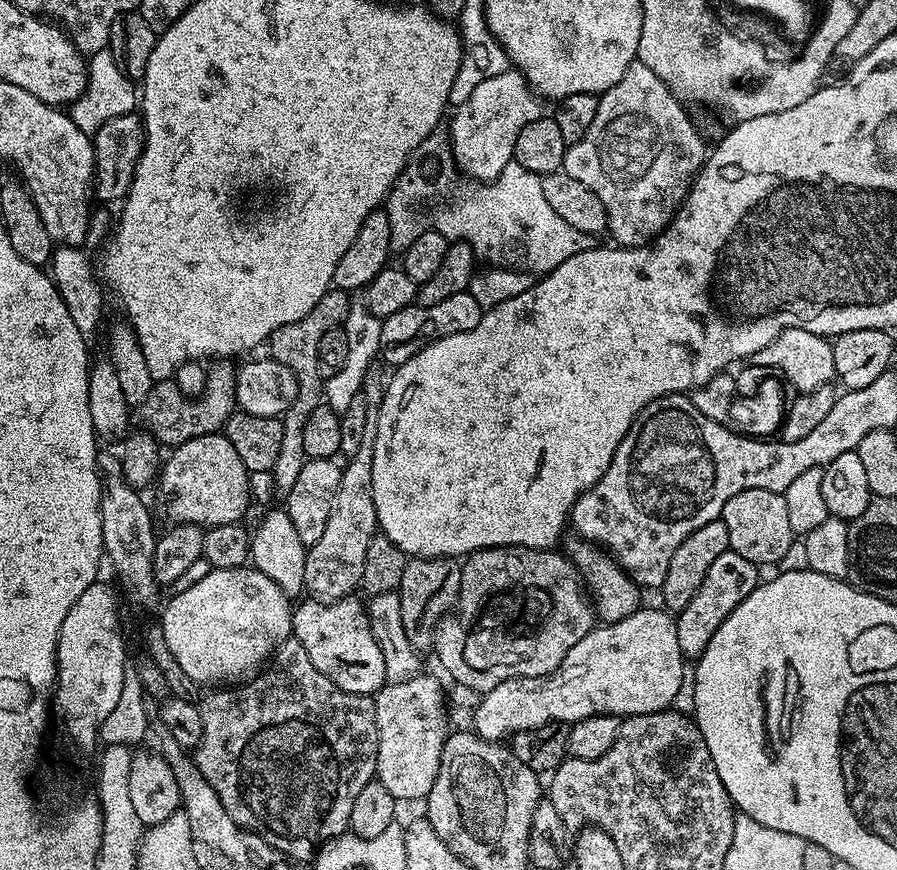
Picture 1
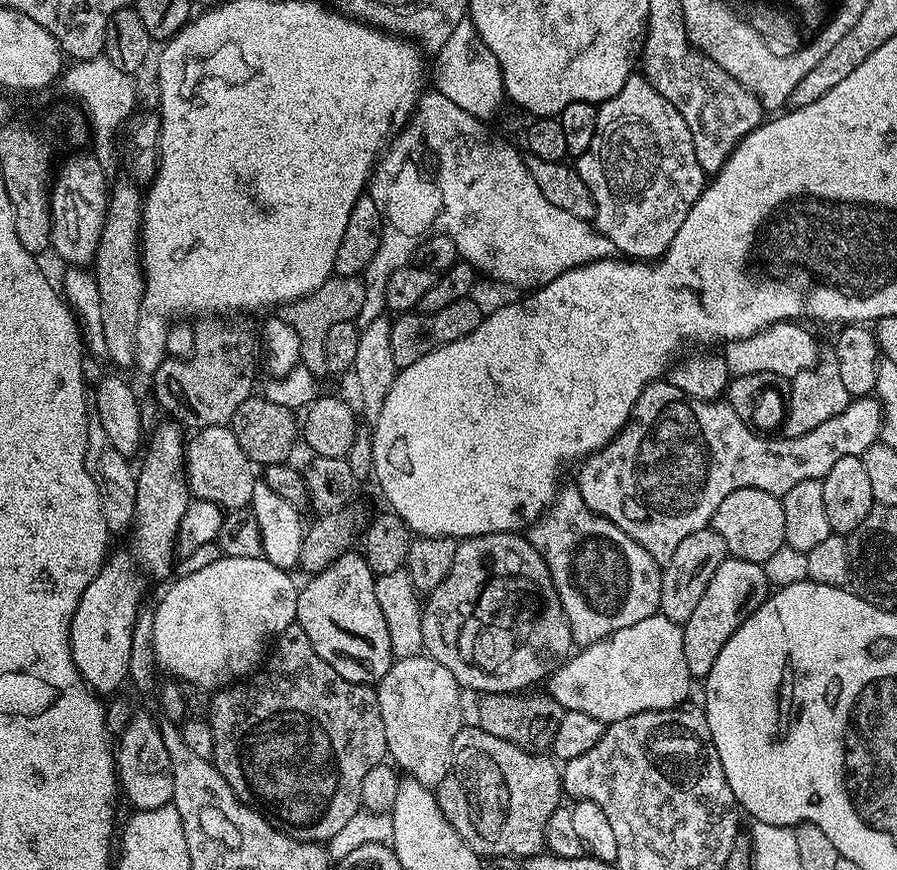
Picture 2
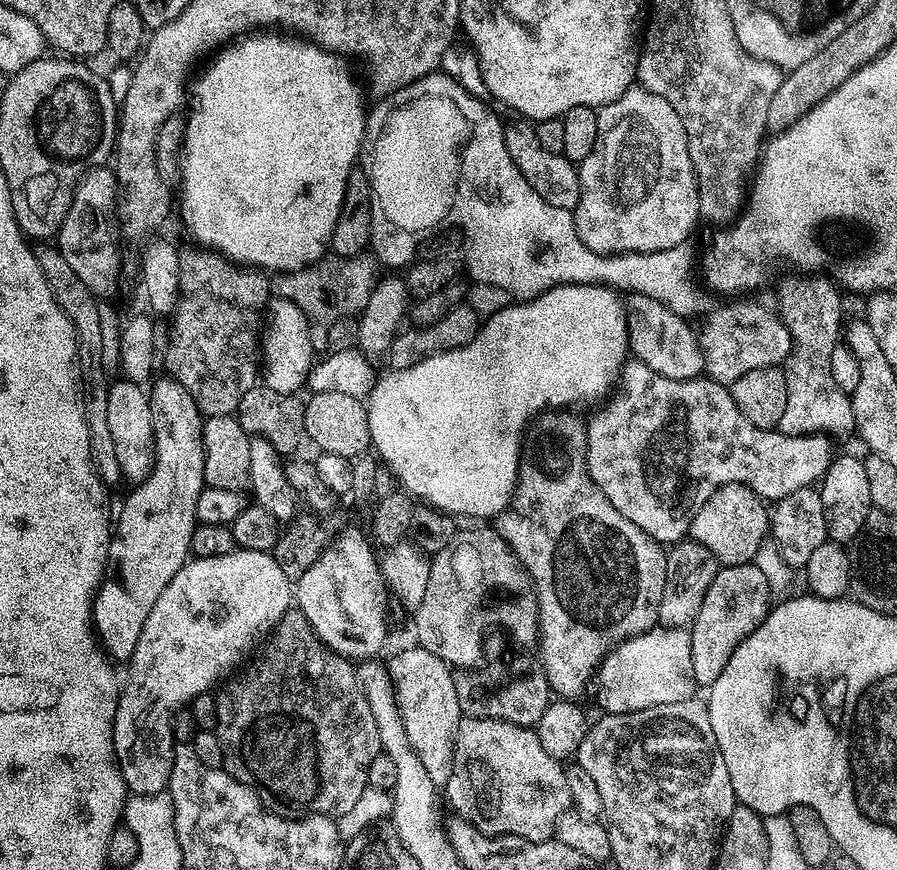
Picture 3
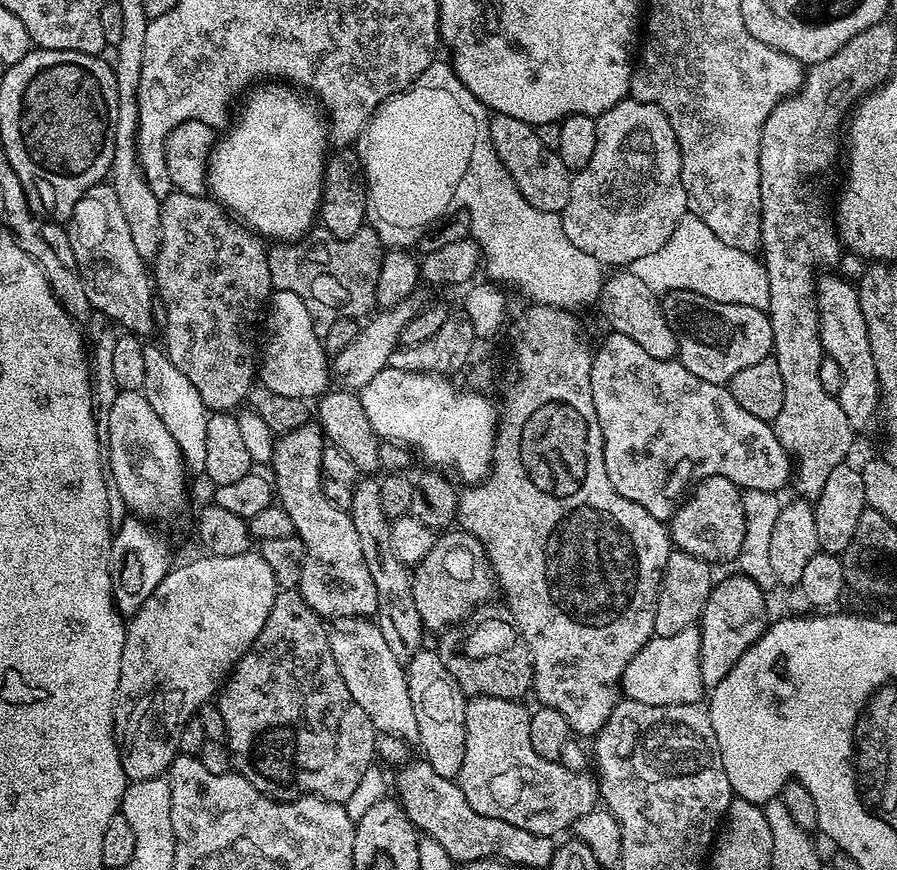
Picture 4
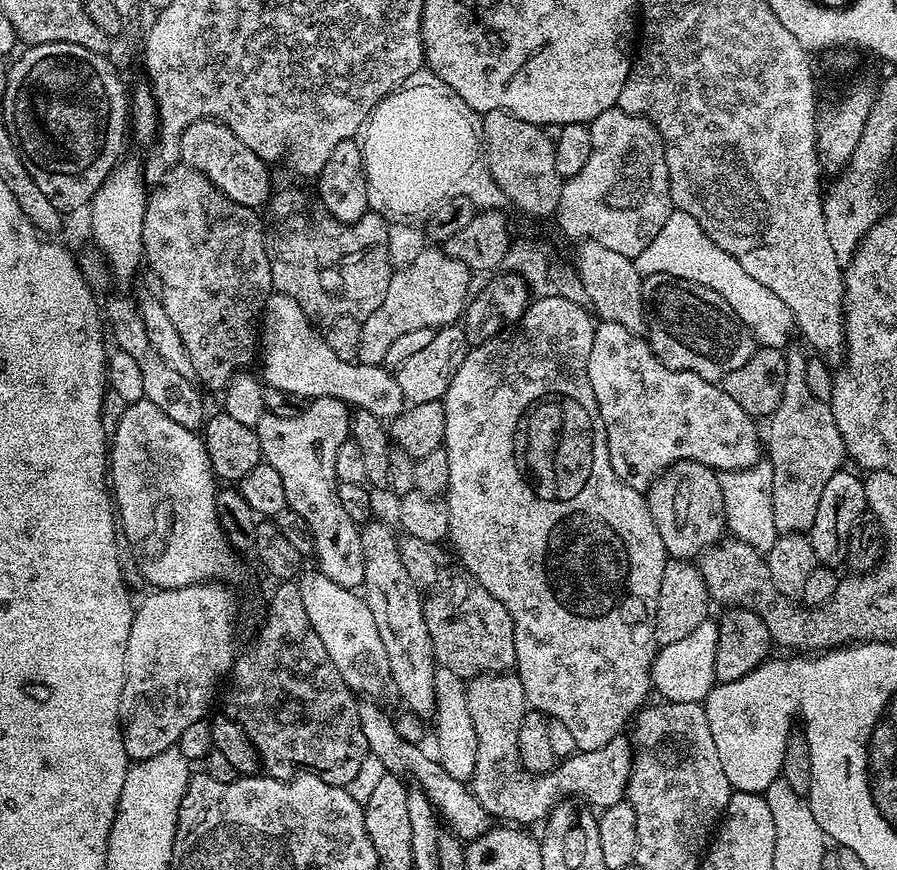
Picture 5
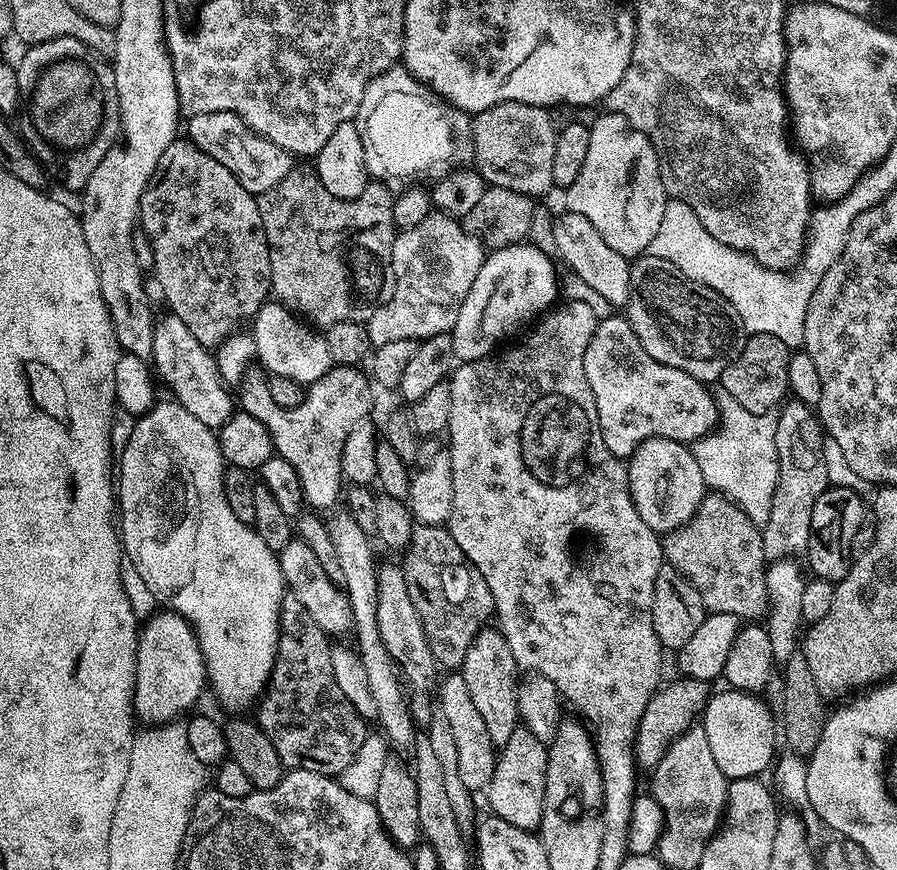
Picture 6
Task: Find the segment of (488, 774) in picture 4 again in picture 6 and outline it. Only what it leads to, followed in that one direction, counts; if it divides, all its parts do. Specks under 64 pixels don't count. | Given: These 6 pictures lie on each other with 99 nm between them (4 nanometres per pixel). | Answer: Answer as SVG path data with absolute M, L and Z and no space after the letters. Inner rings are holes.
M485 627L479 632L466 650L464 663L460 665L458 674L466 678L466 690L470 690L473 700L486 731L490 733L490 742L502 746L510 734L518 727L518 713L516 711L516 689L518 687L518 669L514 662L514 654L510 654L510 646L506 646L506 638L495 627ZM676 678L673 684L667 684L665 683L650 698L636 731L634 751L637 765L641 769L651 770L658 766L658 762L664 757L664 751L687 728L693 727L701 719L704 707L708 705L710 699L710 691L708 692L708 688L710 688L709 681Z

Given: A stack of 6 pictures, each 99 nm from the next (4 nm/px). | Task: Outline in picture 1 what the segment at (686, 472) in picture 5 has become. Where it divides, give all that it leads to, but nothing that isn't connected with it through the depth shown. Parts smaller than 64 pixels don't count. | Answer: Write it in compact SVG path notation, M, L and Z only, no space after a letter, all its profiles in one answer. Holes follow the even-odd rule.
M757 488L742 490L742 494L734 494L734 498L726 502L720 519L726 526L729 549L742 554L742 558L757 566L779 565L782 554L790 550L794 539L790 530L790 517L786 511L786 498L778 492Z

